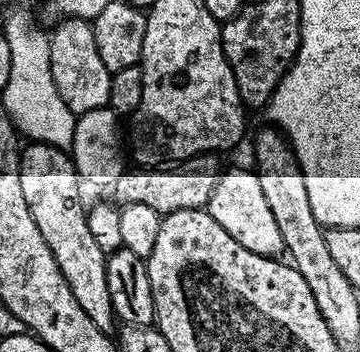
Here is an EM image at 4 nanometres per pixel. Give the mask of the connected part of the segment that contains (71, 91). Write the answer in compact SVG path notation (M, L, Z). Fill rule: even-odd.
M73 18L63 19L61 23L62 25L55 30L54 36L52 32L49 37L52 78L56 82L60 98L75 114L107 107L110 102L112 73L104 66L104 62L100 62L93 27L87 21Z

